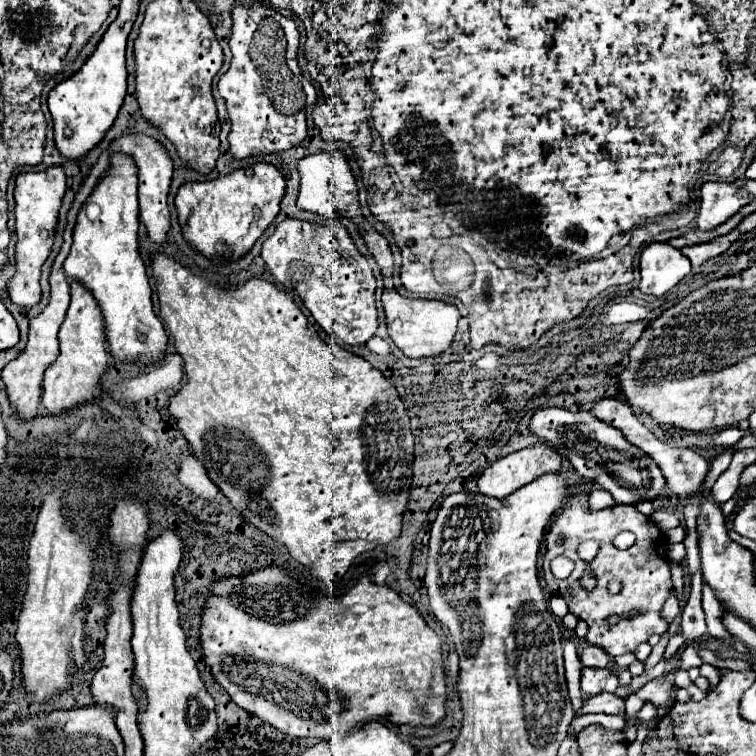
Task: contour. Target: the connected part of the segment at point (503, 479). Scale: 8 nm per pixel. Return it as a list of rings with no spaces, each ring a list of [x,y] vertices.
[[[537,443],[533,447],[527,447],[527,449],[521,449],[521,451],[515,451],[495,463],[491,463],[483,475],[477,479],[477,485],[479,485],[479,491],[483,495],[489,495],[489,497],[507,497],[511,495],[513,491],[521,489],[523,485],[527,485],[529,481],[545,475],[545,473],[561,473],[563,469],[563,459],[561,455],[547,443]]]

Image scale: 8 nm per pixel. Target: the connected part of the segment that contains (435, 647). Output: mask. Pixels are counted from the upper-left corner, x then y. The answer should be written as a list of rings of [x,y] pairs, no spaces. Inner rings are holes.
[[[267,567],[267,569],[261,569],[261,571],[255,571],[255,573],[249,573],[249,575],[245,575],[245,577],[233,577],[233,579],[217,579],[217,581],[215,581],[215,583],[213,583],[213,593],[211,593],[211,595],[209,595],[209,597],[207,597],[207,605],[205,605],[205,613],[203,613],[203,623],[201,623],[201,645],[203,645],[203,651],[205,651],[205,661],[207,661],[207,665],[209,665],[209,669],[211,669],[211,673],[213,673],[213,677],[215,677],[215,679],[217,679],[217,681],[219,681],[219,683],[221,683],[221,685],[223,685],[223,689],[225,689],[225,691],[227,691],[227,693],[229,693],[229,697],[231,697],[231,699],[233,699],[233,701],[235,701],[235,703],[237,703],[237,705],[239,705],[239,707],[241,707],[241,709],[245,709],[245,711],[249,711],[249,713],[253,713],[253,715],[257,715],[257,717],[259,717],[259,719],[263,719],[263,721],[267,721],[267,723],[271,723],[271,725],[273,725],[273,727],[277,727],[277,729],[279,729],[279,731],[281,731],[281,733],[287,733],[287,735],[291,735],[291,737],[297,737],[297,739],[301,739],[301,737],[317,737],[317,739],[329,739],[329,735],[337,735],[337,733],[347,733],[347,731],[351,731],[351,729],[353,729],[353,727],[357,727],[357,725],[361,725],[361,723],[369,723],[369,721],[373,721],[373,719],[381,719],[381,721],[387,721],[387,723],[393,723],[393,725],[413,725],[413,727],[417,727],[417,725],[429,725],[429,727],[431,727],[431,725],[439,725],[439,723],[441,723],[441,721],[443,721],[443,719],[445,719],[445,701],[447,701],[447,691],[445,691],[445,673],[443,673],[443,653],[441,653],[441,639],[439,639],[439,635],[437,635],[437,633],[435,633],[435,631],[433,631],[433,629],[431,629],[431,627],[429,627],[429,625],[427,625],[427,623],[425,623],[425,619],[423,619],[423,617],[421,617],[421,613],[419,613],[419,611],[417,611],[417,609],[415,609],[415,607],[411,607],[411,605],[407,605],[407,603],[405,603],[405,601],[403,601],[403,599],[401,599],[401,597],[399,597],[399,595],[397,595],[397,593],[395,593],[395,591],[393,591],[393,589],[389,589],[389,587],[387,587],[387,585],[375,585],[375,583],[373,583],[373,581],[371,581],[371,577],[369,577],[369,575],[363,575],[363,577],[361,577],[361,579],[359,579],[359,583],[357,583],[357,585],[355,585],[355,587],[353,587],[353,589],[351,589],[351,591],[349,591],[349,593],[345,593],[345,595],[343,595],[343,597],[339,597],[339,599],[337,599],[337,603],[335,603],[335,605],[321,605],[321,603],[323,603],[323,601],[321,601],[321,599],[319,599],[319,597],[315,597],[315,595],[313,595],[313,593],[311,593],[311,591],[309,591],[309,587],[305,587],[305,585],[301,585],[301,583],[297,583],[297,581],[295,581],[295,579],[293,579],[293,577],[289,577],[289,575],[285,575],[285,573],[283,573],[283,571],[281,571],[281,569],[277,569],[277,567]],[[327,687],[329,687],[329,689],[335,689],[335,691],[337,691],[337,693],[339,693],[339,697],[341,697],[341,699],[339,699],[339,705],[341,705],[341,707],[343,707],[343,709],[341,709],[341,711],[339,711],[339,709],[337,709],[337,703],[333,703],[333,701],[327,701]]]

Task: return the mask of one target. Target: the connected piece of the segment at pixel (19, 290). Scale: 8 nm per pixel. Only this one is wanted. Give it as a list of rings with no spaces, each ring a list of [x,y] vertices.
[[[51,167],[45,173],[21,173],[15,181],[15,233],[17,233],[17,273],[9,283],[9,299],[21,307],[33,307],[41,301],[41,267],[47,261],[53,241],[55,241],[55,227],[57,215],[61,209],[63,195],[67,191],[65,185],[65,171],[61,167]]]

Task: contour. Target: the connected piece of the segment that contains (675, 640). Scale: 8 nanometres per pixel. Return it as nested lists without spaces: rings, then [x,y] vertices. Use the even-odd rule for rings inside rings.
[[[675,633],[671,639],[669,639],[669,643],[667,643],[667,647],[665,647],[665,655],[663,655],[663,659],[671,659],[679,649],[681,649],[681,645],[683,645],[683,635],[681,633]]]

